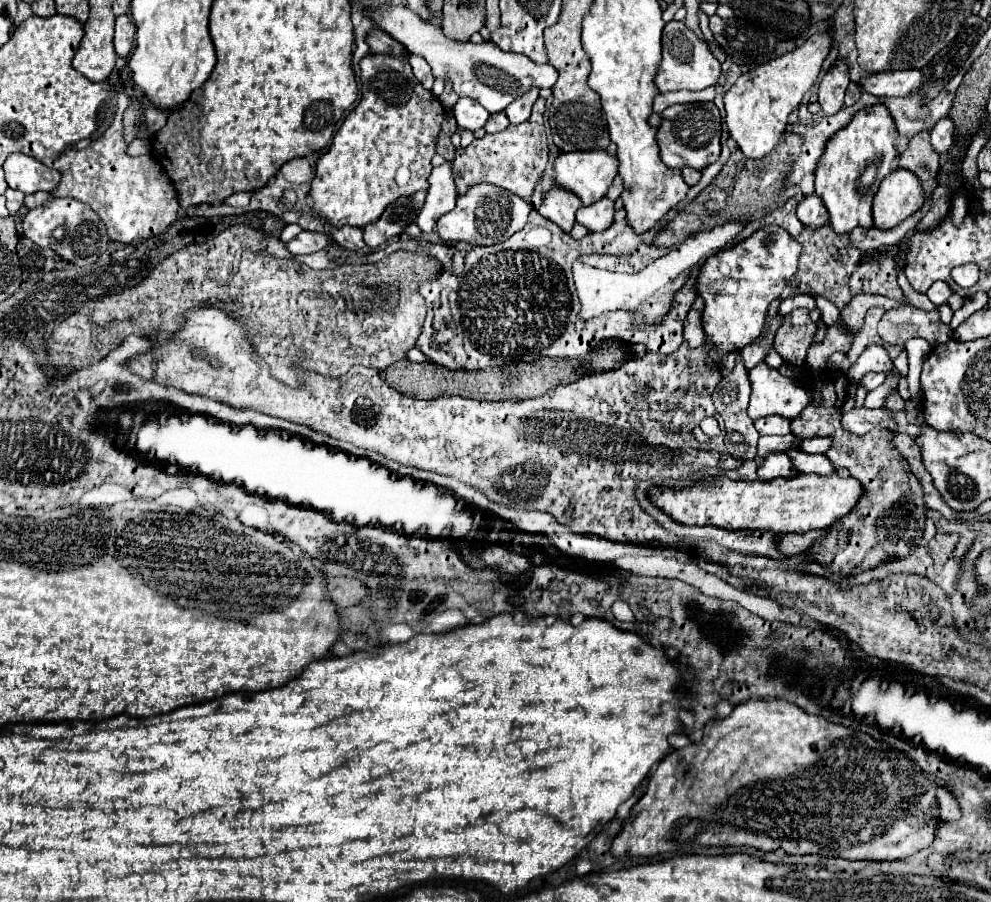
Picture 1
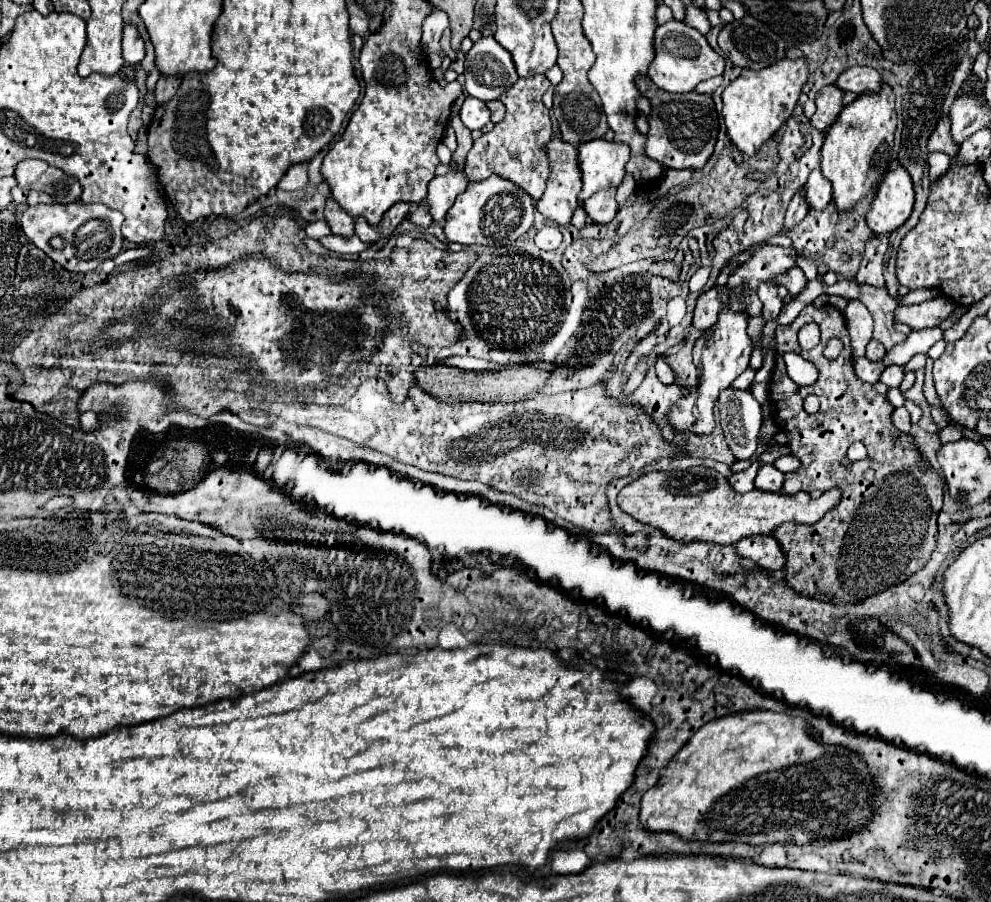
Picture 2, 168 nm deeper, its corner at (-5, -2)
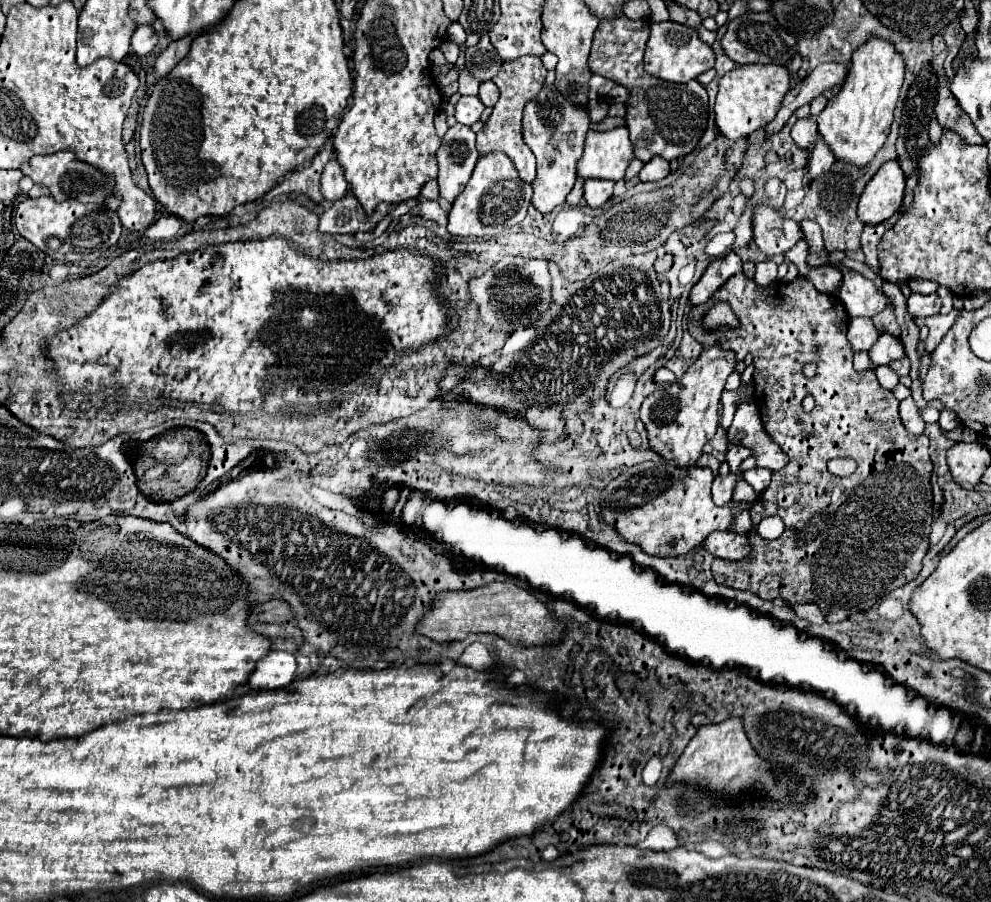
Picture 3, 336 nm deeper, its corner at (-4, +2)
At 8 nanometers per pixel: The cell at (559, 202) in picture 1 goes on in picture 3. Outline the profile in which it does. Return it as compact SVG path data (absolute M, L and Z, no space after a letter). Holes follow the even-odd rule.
M543 85L537 97L525 103L523 141L537 157L537 177L531 183L533 187L531 203L535 205L537 211L549 213L557 205L565 203L565 197L573 189L577 177L577 161L583 155L583 143L585 133L589 131L589 123L591 119L587 107L579 107L565 99L563 95L557 95L553 85Z

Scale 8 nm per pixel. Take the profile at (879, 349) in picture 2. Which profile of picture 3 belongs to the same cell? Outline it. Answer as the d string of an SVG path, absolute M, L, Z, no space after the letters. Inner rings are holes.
M853 317L847 327L847 341L851 343L853 351L869 351L879 337L873 321L867 317Z

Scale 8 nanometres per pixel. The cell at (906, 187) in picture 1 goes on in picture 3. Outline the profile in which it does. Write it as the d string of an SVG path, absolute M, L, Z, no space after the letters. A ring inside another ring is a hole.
M887 161L861 193L857 217L867 225L879 225L901 209L905 175L897 161Z

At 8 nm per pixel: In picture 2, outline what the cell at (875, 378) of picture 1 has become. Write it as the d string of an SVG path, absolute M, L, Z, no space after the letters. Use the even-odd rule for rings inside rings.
M898 365L886 367L886 369L882 371L882 375L880 375L880 381L886 383L888 387L900 387L902 379L904 379L904 369L898 367Z

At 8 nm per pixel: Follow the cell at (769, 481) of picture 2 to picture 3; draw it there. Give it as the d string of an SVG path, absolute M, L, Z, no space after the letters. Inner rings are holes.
M749 469L749 471L743 471L743 479L755 489L757 495L761 495L761 491L765 491L765 487L769 487L771 483L771 471Z

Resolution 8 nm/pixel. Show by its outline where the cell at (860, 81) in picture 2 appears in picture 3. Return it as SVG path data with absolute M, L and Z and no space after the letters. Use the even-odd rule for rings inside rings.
M821 63L821 65L817 65L803 81L799 81L795 87L791 87L787 91L787 95L781 101L781 107L779 107L777 115L771 119L771 123L767 123L763 127L763 135L759 135L759 137L761 139L769 139L775 133L779 133L781 127L785 127L789 117L801 105L811 103L825 89L829 89L833 85L841 85L845 75L847 75L847 67L841 65L841 63Z

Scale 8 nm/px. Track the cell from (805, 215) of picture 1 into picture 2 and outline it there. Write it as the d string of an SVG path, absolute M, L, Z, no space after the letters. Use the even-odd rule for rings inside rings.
M820 169L810 173L810 179L806 183L806 203L810 209L822 211L828 207L828 203L832 201L832 187L830 183L826 183L826 179L822 179Z

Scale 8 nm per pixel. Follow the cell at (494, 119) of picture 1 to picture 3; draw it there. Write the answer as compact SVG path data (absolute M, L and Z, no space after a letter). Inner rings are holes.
M483 81L479 85L479 95L477 95L485 107L493 107L499 99L499 91L497 91L497 85L493 85L491 81Z

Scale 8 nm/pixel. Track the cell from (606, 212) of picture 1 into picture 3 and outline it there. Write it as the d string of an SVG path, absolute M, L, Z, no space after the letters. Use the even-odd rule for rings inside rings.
M585 179L585 201L589 207L601 207L613 195L613 181Z

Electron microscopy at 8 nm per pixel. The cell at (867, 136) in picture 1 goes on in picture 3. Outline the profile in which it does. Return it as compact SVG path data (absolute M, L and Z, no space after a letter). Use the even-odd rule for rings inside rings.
M871 35L853 51L839 95L831 97L827 107L817 115L819 133L825 143L829 143L837 159L853 165L867 165L883 147L893 123L893 109L903 85L903 77L905 61L891 41Z

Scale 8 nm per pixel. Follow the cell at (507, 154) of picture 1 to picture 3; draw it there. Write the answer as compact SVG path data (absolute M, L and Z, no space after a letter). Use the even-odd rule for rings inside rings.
M525 55L525 57L513 59L513 61L505 61L501 65L499 73L493 77L493 83L499 87L499 101L495 103L493 113L487 119L487 123L483 125L483 129L477 133L477 151L481 155L493 153L493 151L503 151L515 163L519 177L525 183L533 183L535 155L531 153L531 149L521 139L521 111L523 111L523 105L529 99L533 99L537 95L537 91L541 91L541 87L545 83L545 75L547 75L547 69L543 67L541 57Z

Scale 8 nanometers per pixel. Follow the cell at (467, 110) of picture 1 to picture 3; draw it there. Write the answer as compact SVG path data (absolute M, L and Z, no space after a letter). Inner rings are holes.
M459 97L455 105L455 119L463 125L473 125L479 121L485 105L477 97Z

